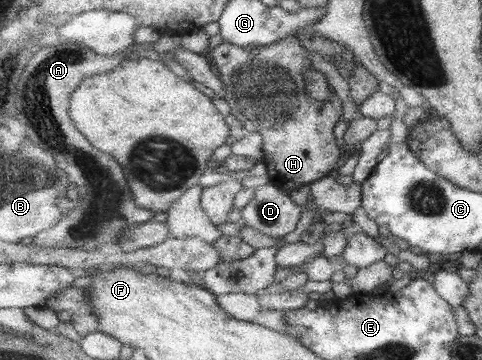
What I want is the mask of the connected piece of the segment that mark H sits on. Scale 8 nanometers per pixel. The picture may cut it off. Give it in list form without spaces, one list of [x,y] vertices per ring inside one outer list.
[[[288,36],[269,45],[238,46],[224,42],[212,52],[210,59],[215,66],[215,71],[225,83],[224,98],[230,106],[230,112],[244,120],[241,123],[246,133],[259,133],[264,138],[265,158],[263,161],[269,168],[269,182],[289,192],[334,175],[338,162],[342,158],[342,152],[334,134],[336,122],[342,116],[342,100],[332,88],[327,102],[314,100],[307,93],[306,76],[313,68],[312,60],[310,60],[309,50],[302,45],[298,37]]]

